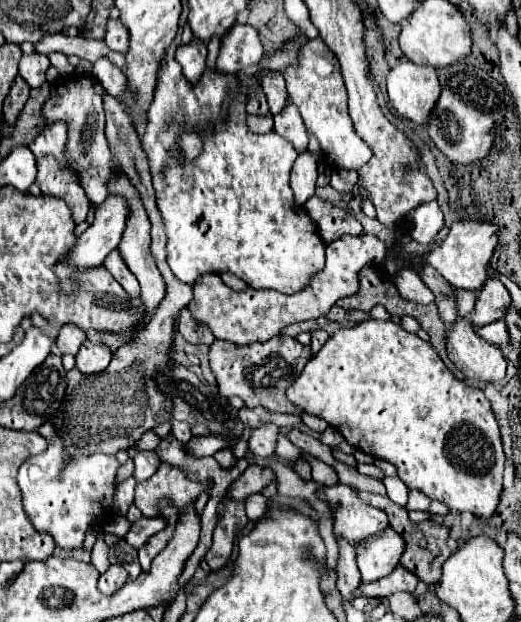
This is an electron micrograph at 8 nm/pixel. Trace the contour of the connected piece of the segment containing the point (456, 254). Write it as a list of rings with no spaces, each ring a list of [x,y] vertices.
[[[458,220],[452,224],[444,242],[430,254],[418,258],[411,269],[417,270],[418,264],[425,260],[427,264],[434,266],[452,286],[462,290],[480,290],[488,280],[490,258],[496,246],[498,246],[498,226],[486,220]]]

